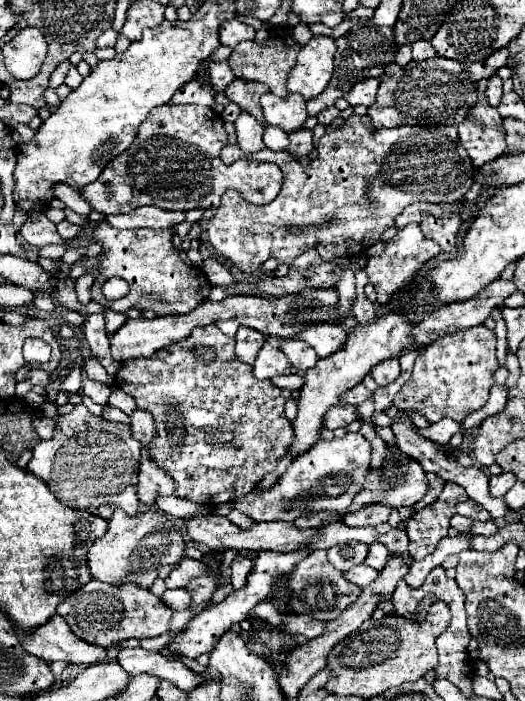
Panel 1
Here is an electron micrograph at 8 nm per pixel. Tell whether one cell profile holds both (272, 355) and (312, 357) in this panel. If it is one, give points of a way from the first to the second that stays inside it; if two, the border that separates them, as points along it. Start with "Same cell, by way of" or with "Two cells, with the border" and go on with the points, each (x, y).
Two cells, with the border (283, 339), (283, 342), (280, 344), (280, 348), (282, 349), (283, 353), (287, 356), (289, 363), (292, 365), (292, 369)

